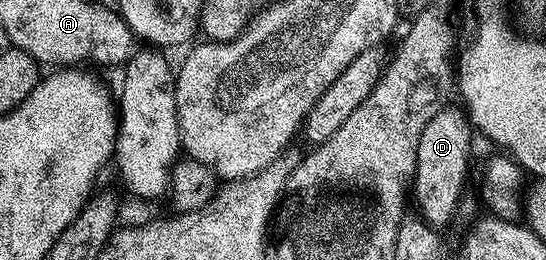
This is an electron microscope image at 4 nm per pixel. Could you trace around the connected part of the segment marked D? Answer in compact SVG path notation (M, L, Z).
M444 108L424 124L418 141L418 162L414 166L412 196L418 201L422 218L434 228L441 228L458 204L462 185L466 182L466 165L470 162L472 123L465 109Z

